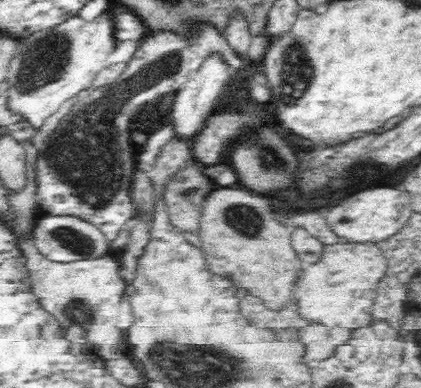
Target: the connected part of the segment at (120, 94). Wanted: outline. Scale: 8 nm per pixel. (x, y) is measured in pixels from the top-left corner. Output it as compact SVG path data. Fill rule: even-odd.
M204 27L196 33L191 45L172 33L152 32L136 49L120 80L112 84L112 92L110 86L80 92L78 102L70 106L70 114L62 118L52 138L39 145L34 182L38 186L36 194L42 212L74 216L96 225L108 242L114 240L135 214L135 206L128 196L134 173L132 148L136 148L130 140L143 151L148 141L145 133L153 132L150 127L153 125L134 125L130 120L134 120L134 114L138 114L144 104L155 102L162 94L180 90L188 81L188 73L198 70L212 55L220 57L234 71L244 66L214 27Z

